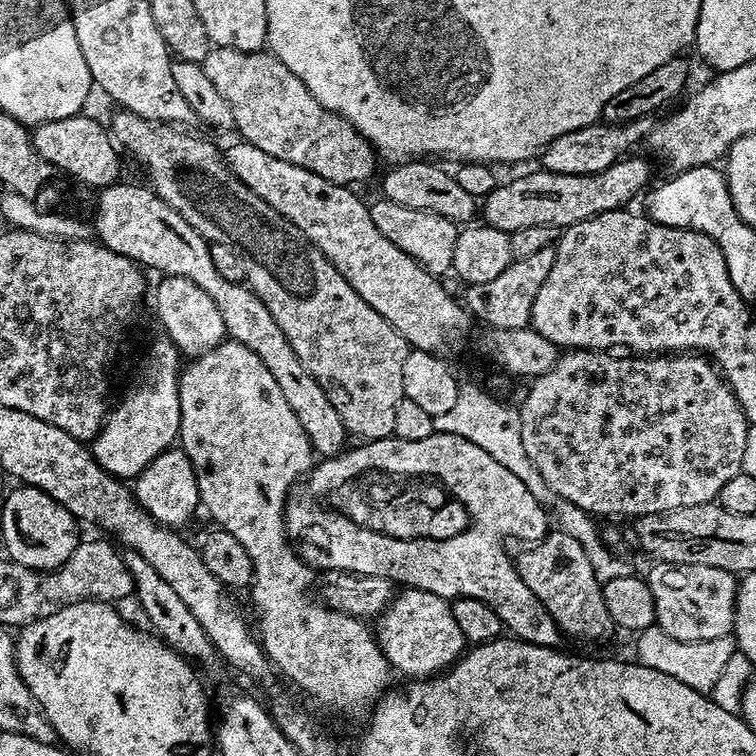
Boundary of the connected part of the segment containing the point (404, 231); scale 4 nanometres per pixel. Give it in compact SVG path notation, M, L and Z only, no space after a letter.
M383 198L371 201L374 226L385 238L390 238L402 254L410 254L414 262L421 264L430 275L437 278L447 277L452 272L454 262L454 246L458 225L453 220L442 218L438 214L430 214L426 210L410 210L410 206L398 206L398 202L390 202Z

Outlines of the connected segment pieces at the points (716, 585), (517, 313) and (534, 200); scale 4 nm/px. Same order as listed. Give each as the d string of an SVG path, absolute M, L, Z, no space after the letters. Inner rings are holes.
M664 564L652 566L646 573L650 594L654 594L656 624L670 638L680 640L706 640L722 638L733 631L736 623L735 575L721 568L698 568Z
M555 247L546 250L538 250L535 254L529 254L527 258L513 260L498 278L490 282L478 282L467 285L463 289L462 303L473 317L476 316L484 324L489 324L489 329L514 330L526 328L531 325L532 311L534 310L534 298L538 298L538 290L542 290L542 282L550 275L550 266L554 266L556 257Z
M632 159L620 160L598 174L554 174L537 170L505 184L503 181L490 195L483 197L483 223L507 233L522 230L525 226L554 226L563 230L586 218L631 205L628 203L640 191L645 191L644 183L648 180L647 162Z

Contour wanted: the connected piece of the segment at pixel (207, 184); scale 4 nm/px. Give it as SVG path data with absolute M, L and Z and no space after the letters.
M116 110L110 123L113 141L125 153L128 151L136 155L137 162L152 179L150 187L153 192L174 206L174 210L178 210L178 214L182 214L182 218L186 218L186 222L190 222L190 226L194 226L194 230L198 230L205 240L212 244L234 246L234 250L238 250L242 266L246 266L244 280L248 287L266 306L266 310L270 310L274 322L278 322L302 366L306 366L318 386L322 386L326 398L330 398L334 410L338 410L345 429L351 435L353 432L360 436L356 438L364 442L392 435L398 402L405 399L402 366L410 351L408 341L397 328L386 322L386 318L382 318L382 314L378 314L378 310L366 306L366 302L358 298L354 286L350 286L350 282L346 282L346 278L334 270L330 258L326 258L326 254L322 254L314 242L307 240L298 226L282 218L282 214L278 214L270 202L262 202L262 198L258 198L258 194L254 194L246 182L242 182L228 169L221 149L216 149L206 137L195 136L188 131L192 130L174 124L159 124L156 120L147 120L123 110Z

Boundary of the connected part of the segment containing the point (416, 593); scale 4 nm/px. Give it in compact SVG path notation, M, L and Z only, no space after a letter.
M401 587L393 595L392 602L385 606L379 613L377 624L374 624L374 635L380 648L384 651L384 657L389 665L400 672L405 672L408 678L427 678L437 675L449 668L460 659L466 648L466 641L462 630L458 630L458 622L454 619L452 605L445 597L438 594L430 594L421 588Z

